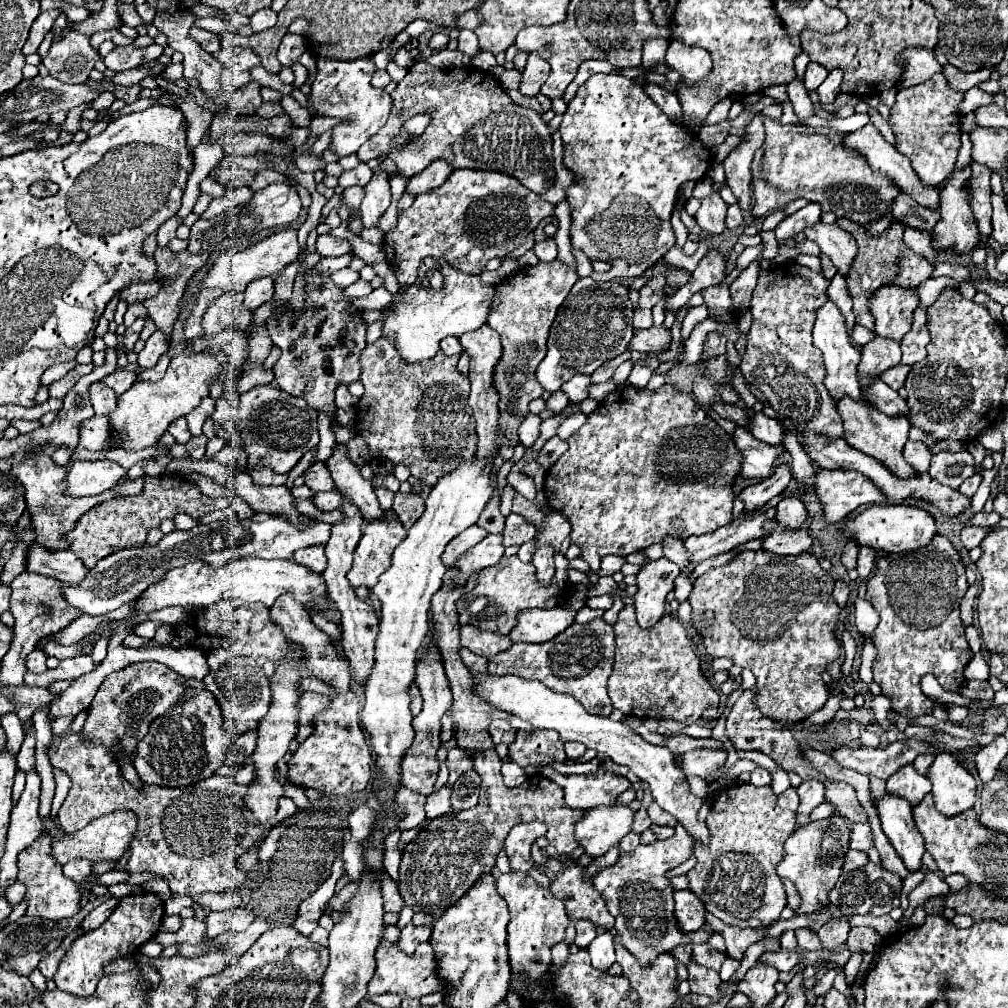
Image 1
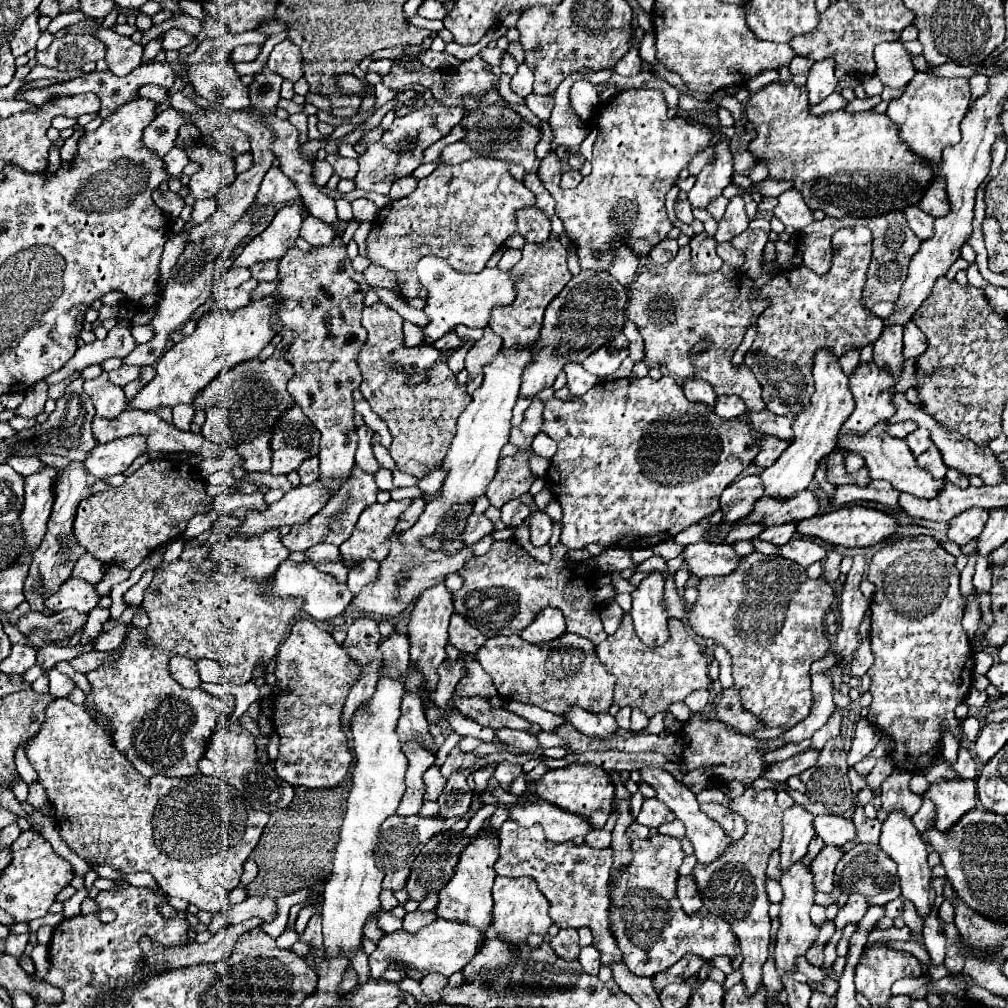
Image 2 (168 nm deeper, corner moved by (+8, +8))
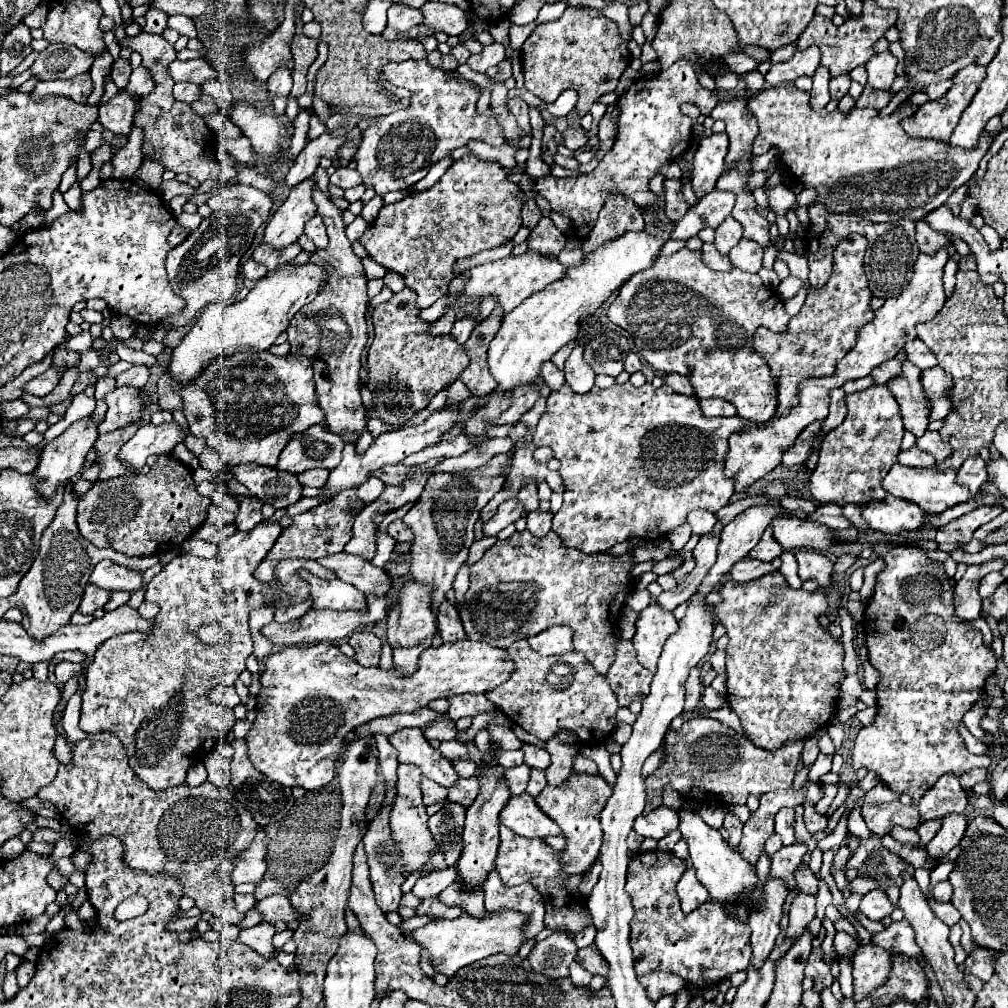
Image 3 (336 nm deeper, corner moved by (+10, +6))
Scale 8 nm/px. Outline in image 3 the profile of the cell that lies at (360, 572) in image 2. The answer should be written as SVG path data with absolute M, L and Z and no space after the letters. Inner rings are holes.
M378 532L378 552L376 552L376 556L372 558L372 564L374 564L374 566L384 566L386 560L390 558L394 546L396 546L396 540L392 540L388 534L380 534L380 532Z

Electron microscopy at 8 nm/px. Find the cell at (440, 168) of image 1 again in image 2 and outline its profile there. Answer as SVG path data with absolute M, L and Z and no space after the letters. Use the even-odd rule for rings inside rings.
M462 140L450 144L442 150L442 162L448 162L448 164L460 164L470 158L486 158L486 156L474 154L474 150L470 150L470 146L466 146L466 142L462 142Z

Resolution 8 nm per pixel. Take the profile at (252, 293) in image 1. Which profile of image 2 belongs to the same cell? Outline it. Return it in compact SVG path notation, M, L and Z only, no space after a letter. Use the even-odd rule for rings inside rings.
M270 260L270 262L258 262L258 264L250 266L252 278L256 278L258 282L276 280L276 276L278 276L278 262L280 260Z

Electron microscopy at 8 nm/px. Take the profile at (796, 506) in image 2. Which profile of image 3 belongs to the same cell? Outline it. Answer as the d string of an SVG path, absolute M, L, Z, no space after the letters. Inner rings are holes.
M818 504L816 510L810 512L806 518L818 524L826 524L834 530L844 530L850 526L850 522L842 516L842 510L838 504Z

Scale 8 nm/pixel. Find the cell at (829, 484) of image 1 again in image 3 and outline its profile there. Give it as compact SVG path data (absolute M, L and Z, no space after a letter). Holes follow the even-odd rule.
M892 494L882 500L864 502L860 504L860 510L870 528L886 534L900 534L904 530L916 530L924 526L924 512L920 512L916 504Z

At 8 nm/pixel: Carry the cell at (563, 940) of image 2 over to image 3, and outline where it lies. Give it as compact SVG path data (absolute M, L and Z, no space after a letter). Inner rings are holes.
M554 932L546 940L536 942L534 950L530 952L532 968L550 980L558 982L560 978L568 976L568 968L576 958L576 944L572 936L564 932Z

